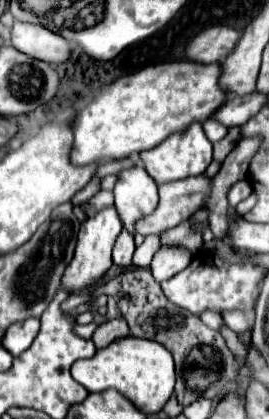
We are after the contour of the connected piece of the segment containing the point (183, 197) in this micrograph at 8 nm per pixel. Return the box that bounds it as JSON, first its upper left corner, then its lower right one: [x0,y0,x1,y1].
[137,174,211,236]

